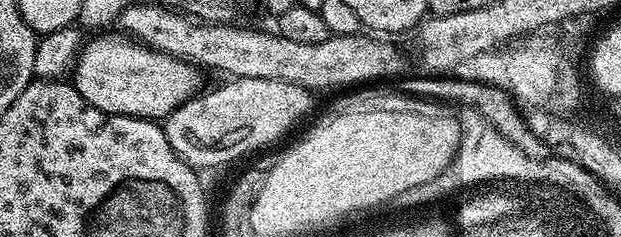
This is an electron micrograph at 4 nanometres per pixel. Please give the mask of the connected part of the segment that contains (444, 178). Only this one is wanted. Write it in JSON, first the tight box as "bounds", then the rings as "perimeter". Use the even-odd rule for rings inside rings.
{"bounds":[391,100,575,210],"perimeter":[[[471,100],[469,116],[458,118],[462,137],[459,139],[458,152],[449,166],[441,174],[437,174],[437,177],[397,194],[397,198],[391,201],[393,208],[407,210],[423,206],[449,196],[461,188],[491,180],[517,180],[539,184],[542,187],[554,186],[557,180],[565,184],[565,180],[575,168],[571,161],[550,155],[543,143],[527,127],[519,132],[503,132],[503,124],[495,124],[495,120],[491,120],[491,116],[483,112],[483,104],[479,104],[479,100]]]}

